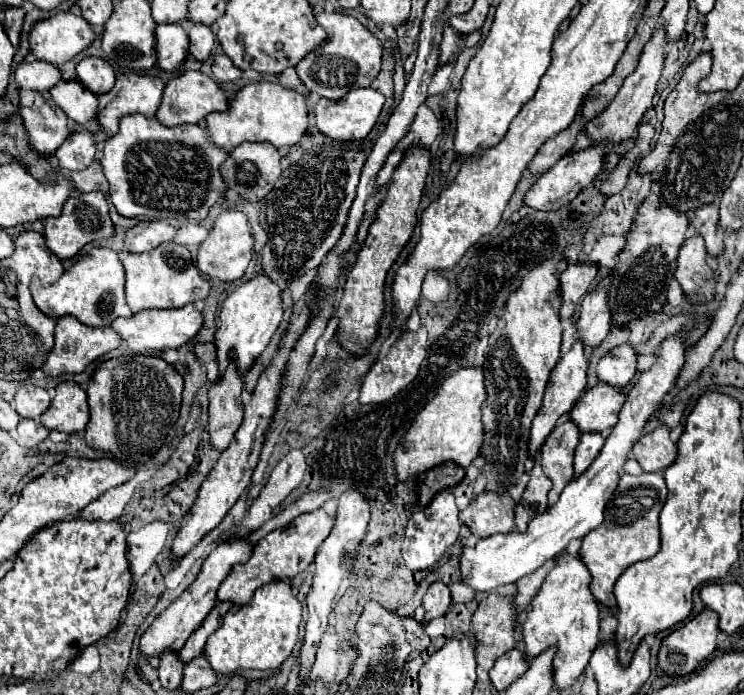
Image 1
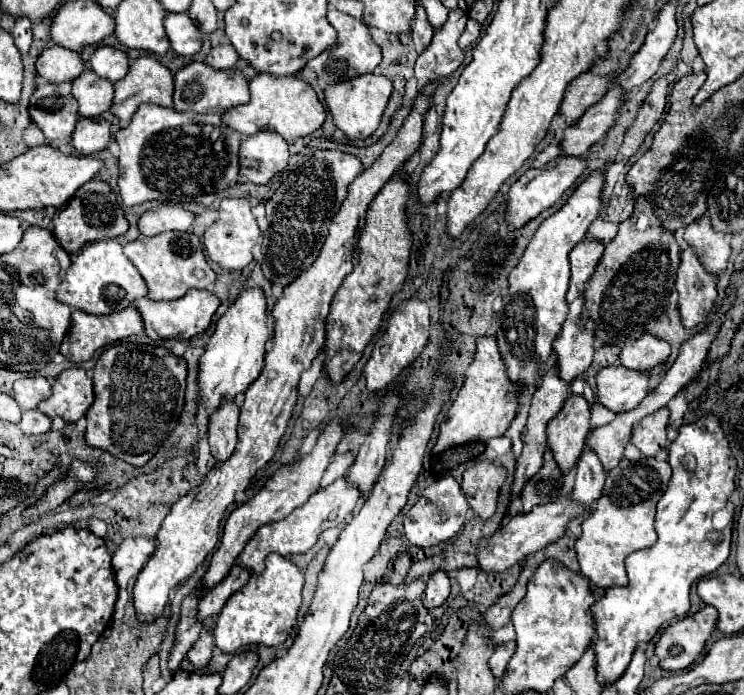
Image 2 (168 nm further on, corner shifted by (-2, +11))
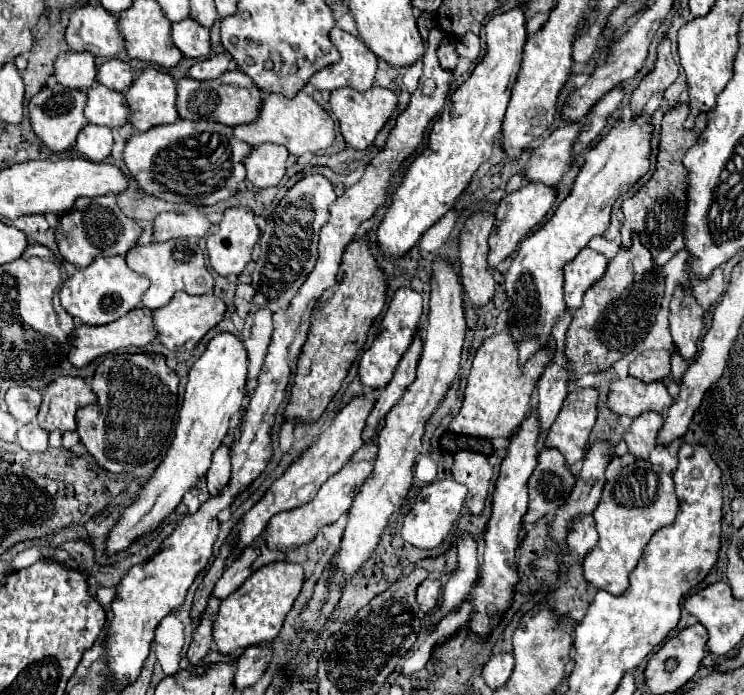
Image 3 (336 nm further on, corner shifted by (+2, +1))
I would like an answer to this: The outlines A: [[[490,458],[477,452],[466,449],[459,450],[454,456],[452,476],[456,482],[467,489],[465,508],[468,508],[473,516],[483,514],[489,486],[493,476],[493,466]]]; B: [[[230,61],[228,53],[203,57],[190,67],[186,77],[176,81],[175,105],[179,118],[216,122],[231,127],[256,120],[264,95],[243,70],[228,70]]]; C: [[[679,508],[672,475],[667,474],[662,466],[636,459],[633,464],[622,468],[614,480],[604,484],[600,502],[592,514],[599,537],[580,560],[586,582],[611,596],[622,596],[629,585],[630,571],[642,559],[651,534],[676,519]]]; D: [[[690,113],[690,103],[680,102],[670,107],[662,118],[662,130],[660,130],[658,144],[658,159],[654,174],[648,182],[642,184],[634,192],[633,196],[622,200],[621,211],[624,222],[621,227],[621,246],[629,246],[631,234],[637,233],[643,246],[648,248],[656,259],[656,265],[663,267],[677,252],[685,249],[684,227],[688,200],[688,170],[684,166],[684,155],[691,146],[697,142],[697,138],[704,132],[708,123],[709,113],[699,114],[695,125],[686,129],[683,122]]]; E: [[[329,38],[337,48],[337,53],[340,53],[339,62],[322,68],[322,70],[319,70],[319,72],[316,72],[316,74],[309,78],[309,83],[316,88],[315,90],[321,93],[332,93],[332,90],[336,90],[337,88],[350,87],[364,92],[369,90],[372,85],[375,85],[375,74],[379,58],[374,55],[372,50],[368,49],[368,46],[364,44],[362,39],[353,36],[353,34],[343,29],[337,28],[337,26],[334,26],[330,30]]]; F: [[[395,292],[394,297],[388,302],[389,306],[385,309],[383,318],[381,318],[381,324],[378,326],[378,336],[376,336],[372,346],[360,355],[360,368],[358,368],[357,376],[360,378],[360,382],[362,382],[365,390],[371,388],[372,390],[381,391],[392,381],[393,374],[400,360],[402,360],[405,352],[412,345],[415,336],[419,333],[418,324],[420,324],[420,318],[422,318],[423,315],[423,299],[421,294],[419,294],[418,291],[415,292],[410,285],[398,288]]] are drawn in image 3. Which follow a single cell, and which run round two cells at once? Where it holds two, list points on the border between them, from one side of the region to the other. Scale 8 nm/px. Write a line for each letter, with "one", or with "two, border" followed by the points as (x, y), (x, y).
A: one
B: two, border (227, 70), (212, 79), (195, 79), (191, 76), (186, 76)
C: one
D: one
E: one
F: one

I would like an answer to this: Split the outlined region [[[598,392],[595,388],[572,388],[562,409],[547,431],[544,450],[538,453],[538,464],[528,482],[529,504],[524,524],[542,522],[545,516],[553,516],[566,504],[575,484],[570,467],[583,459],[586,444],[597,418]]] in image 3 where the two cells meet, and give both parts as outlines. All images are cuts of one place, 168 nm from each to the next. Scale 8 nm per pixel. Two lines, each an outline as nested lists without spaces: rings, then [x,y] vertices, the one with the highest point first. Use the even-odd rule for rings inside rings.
[[[572,388],[562,409],[547,431],[544,446],[561,452],[566,466],[583,459],[586,444],[597,418],[598,392],[595,388]]]
[[[544,448],[538,453],[538,464],[528,482],[529,504],[526,515],[523,516],[523,523],[532,525],[542,522],[545,516],[555,515],[569,500],[574,484],[575,479],[570,467],[566,466],[563,454],[552,448]]]

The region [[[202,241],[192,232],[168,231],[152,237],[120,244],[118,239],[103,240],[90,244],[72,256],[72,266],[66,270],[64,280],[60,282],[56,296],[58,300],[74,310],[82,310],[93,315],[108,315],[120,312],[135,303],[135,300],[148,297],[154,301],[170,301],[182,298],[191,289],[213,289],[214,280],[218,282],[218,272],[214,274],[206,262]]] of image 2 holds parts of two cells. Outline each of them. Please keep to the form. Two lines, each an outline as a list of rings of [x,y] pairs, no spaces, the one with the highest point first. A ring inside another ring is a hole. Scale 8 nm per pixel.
[[[168,231],[152,237],[138,237],[138,239],[127,242],[123,245],[123,251],[128,260],[140,271],[147,285],[147,297],[154,301],[170,301],[182,298],[191,289],[213,289],[214,280],[218,282],[218,272],[214,274],[206,262],[202,241],[192,232]]]
[[[118,239],[103,240],[95,244],[90,244],[84,247],[84,249],[81,249],[75,256],[72,256],[71,262],[72,266],[66,270],[64,280],[60,282],[60,286],[56,290],[56,296],[59,301],[74,310],[82,310],[93,315],[115,314],[115,312],[120,312],[120,310],[133,305],[135,300],[147,297],[145,280],[142,278],[140,271],[137,271],[136,266],[125,256],[123,244],[120,244]]]

